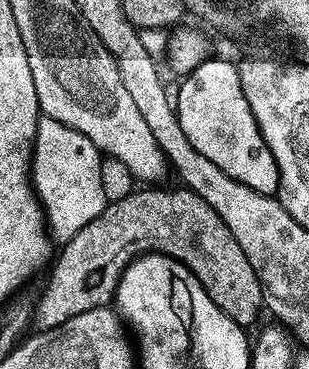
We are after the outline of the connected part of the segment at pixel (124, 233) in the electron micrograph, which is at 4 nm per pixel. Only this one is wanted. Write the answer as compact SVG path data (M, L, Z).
M134 188L123 200L106 204L91 224L79 228L79 232L62 245L65 246L62 250L60 247L48 271L45 295L34 305L32 325L37 330L59 328L59 324L67 324L67 320L91 312L91 308L109 306L125 269L142 254L156 253L182 262L222 312L240 326L252 327L252 322L263 314L261 285L243 248L239 248L235 236L231 236L231 228L227 228L219 212L193 190L157 189L161 188Z

